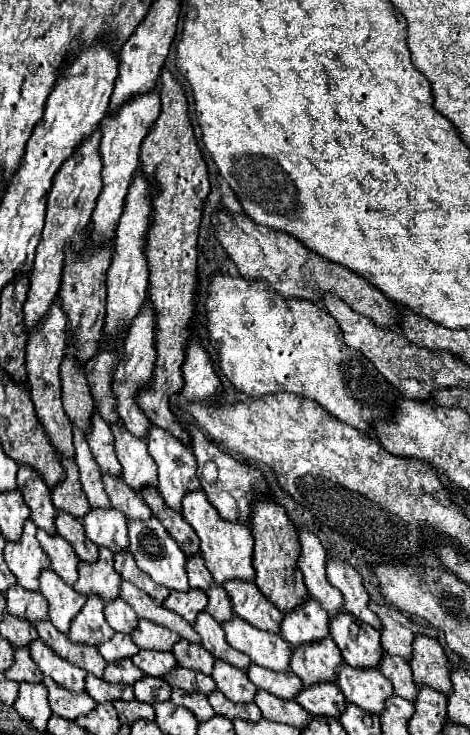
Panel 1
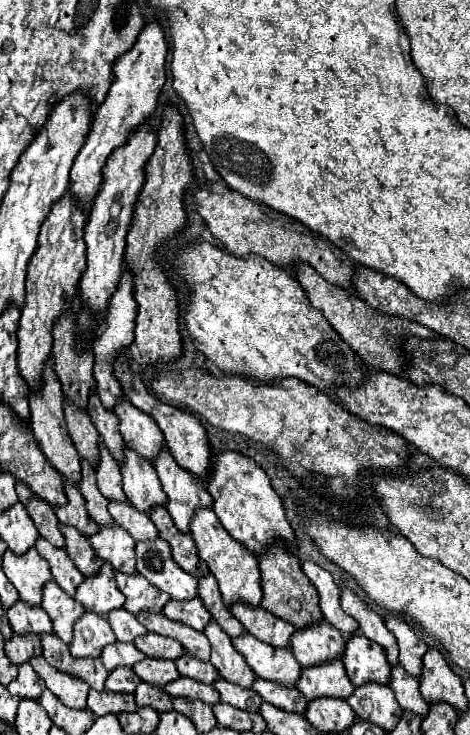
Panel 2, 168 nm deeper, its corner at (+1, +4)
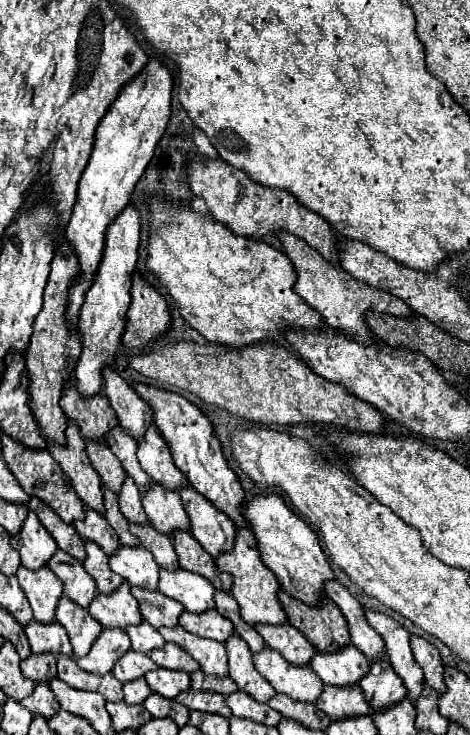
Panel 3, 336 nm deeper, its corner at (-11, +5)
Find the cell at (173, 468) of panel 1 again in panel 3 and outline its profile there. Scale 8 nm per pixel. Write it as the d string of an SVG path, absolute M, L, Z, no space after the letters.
M186 485L178 489L184 509L190 519L190 533L194 539L212 555L216 557L222 551L232 549L234 543L234 521L228 519L224 511L214 507L204 495L200 495L194 487Z

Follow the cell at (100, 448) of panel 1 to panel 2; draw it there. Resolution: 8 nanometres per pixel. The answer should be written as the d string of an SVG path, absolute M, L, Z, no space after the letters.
M100 444L100 464L96 468L96 478L98 478L98 488L108 500L124 502L126 494L122 490L122 474L118 462L112 458L108 448Z

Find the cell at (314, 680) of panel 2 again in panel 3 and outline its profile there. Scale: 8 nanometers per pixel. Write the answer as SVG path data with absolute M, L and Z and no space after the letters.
M324 685L322 695L316 699L316 707L324 711L330 719L342 719L348 715L368 715L370 705L364 691L358 685Z

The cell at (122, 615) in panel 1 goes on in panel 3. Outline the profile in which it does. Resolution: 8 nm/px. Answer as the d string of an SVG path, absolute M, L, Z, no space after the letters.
M142 619L140 625L126 627L126 633L132 639L132 649L134 651L148 653L148 651L152 651L156 647L162 647L166 643L164 637L158 633L158 629L154 629L146 619Z

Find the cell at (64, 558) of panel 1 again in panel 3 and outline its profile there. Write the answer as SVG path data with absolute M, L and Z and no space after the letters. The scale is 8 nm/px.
M58 549L50 557L48 567L62 579L64 595L70 597L72 601L76 601L78 605L88 607L88 603L98 595L96 581L84 571L82 563L78 559L74 559L72 555Z

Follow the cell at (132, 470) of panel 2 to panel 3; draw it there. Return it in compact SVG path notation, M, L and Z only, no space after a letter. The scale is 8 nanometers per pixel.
M152 481L148 491L142 493L142 505L148 515L148 521L166 535L172 535L176 529L190 529L190 521L182 507L178 491L170 491L164 485Z

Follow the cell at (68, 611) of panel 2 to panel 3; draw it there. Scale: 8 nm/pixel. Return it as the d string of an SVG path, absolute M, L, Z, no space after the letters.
M62 595L60 603L56 607L56 619L68 631L68 637L70 637L76 657L86 655L90 651L94 639L102 631L102 625L88 613L88 609L80 607L66 595Z

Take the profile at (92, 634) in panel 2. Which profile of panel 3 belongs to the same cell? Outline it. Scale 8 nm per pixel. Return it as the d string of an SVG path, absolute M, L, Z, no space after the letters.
M104 627L88 655L78 659L78 667L96 675L112 671L116 659L130 649L130 639L120 627Z

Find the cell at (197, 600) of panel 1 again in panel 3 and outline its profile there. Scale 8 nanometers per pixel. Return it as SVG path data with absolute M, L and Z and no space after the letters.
M208 609L204 613L184 611L180 615L178 623L194 635L200 635L206 639L216 639L216 641L226 641L234 633L232 623L226 617L222 617L216 609Z

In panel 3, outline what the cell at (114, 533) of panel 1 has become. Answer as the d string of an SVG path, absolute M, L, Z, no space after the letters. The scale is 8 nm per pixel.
M120 545L114 555L110 555L108 565L130 585L138 585L144 589L158 587L158 563L152 559L152 553L144 547Z

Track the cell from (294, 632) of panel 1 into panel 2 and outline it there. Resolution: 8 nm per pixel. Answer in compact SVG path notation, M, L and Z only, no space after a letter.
M326 620L312 624L304 630L296 630L290 642L290 650L302 668L316 666L330 660L340 660L344 656L346 636L332 628Z

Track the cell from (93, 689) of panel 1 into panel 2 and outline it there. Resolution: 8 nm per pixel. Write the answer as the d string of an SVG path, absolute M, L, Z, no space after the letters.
M90 690L88 708L94 712L94 716L136 712L138 710L138 706L134 702L134 694L112 694L112 692L106 692L106 690L104 692Z

